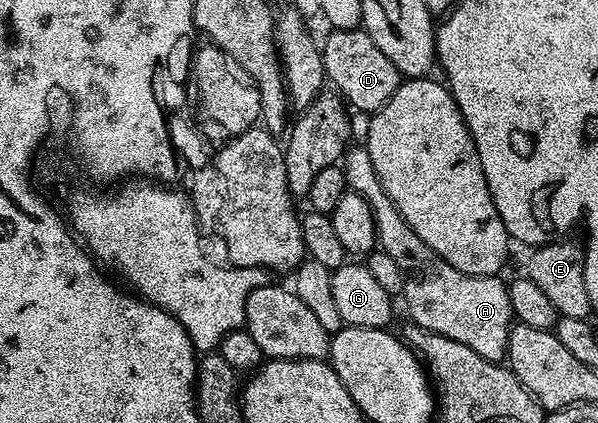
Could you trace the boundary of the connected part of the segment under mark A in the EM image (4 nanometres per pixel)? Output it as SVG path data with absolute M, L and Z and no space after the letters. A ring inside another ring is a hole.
M366 147L353 148L344 156L347 189L360 194L364 202L372 206L372 218L376 222L378 234L377 247L384 254L390 255L404 274L402 296L414 319L411 321L426 332L452 338L452 342L461 342L463 346L468 346L468 350L476 350L480 358L505 361L510 329L515 323L507 281L502 281L501 275L464 274L456 270L456 266L444 262L444 258L433 252L420 238L420 234L416 234L416 230L404 222L404 214L396 210L384 186L380 186L380 178L376 178L376 166L372 166L372 158Z

